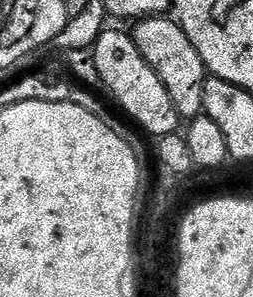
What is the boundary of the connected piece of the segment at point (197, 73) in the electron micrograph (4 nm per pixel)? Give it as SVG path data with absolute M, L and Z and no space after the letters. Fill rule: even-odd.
M167 16L140 19L134 26L132 38L146 62L154 68L173 101L175 111L182 119L190 120L202 114L204 84L208 78L207 68L197 48L193 47L179 23Z

